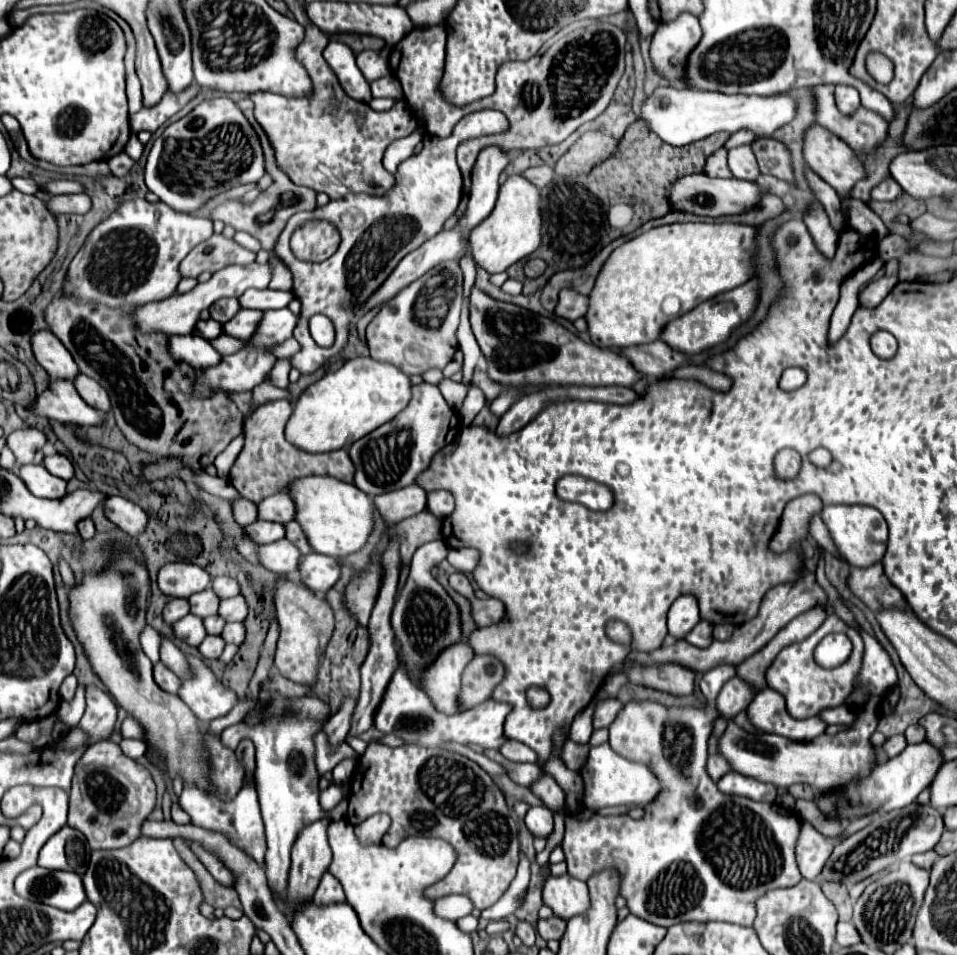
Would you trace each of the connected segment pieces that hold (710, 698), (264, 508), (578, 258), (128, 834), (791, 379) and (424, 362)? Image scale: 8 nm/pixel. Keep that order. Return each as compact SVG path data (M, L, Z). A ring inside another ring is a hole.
M719 665L719 667L709 669L703 675L703 679L699 683L703 695L707 697L707 707L703 707L703 709L697 709L697 707L669 709L669 707L663 707L663 705L651 703L651 701L631 701L631 703L627 703L623 707L623 711L611 723L609 733L611 733L611 747L615 749L615 753L619 753L621 757L625 757L629 761L637 761L637 763L647 765L649 769L653 769L653 773L661 781L659 795L655 797L655 801L651 801L649 805L645 805L645 809L643 809L645 815L641 819L631 819L629 815L607 815L607 817L603 817L599 813L595 813L591 819L577 819L573 815L567 815L565 817L563 851L565 851L569 875L575 877L575 879L587 881L591 875L601 873L605 869L617 871L619 873L619 879L621 879L621 883L619 883L619 895L627 901L627 909L633 915L641 917L641 919L645 919L649 923L661 925L661 927L671 927L671 925L681 923L681 921L725 921L725 923L735 923L735 925L751 927L753 921L755 921L755 905L753 905L753 901L757 897L761 897L761 893L765 893L769 889L777 889L777 887L793 887L793 885L797 885L801 881L801 873L799 873L799 867L797 867L797 861L795 861L795 845L797 845L797 839L799 839L799 833L801 833L801 821L795 815L795 811L781 809L775 803L759 803L759 801L751 801L751 799L745 799L745 797L731 797L731 795L719 793L717 785L713 783L713 779L707 773L707 739L711 735L713 721L719 717L719 711L715 707L715 699L717 699L721 687L731 677L735 677L735 667L733 665Z
M275 493L271 497L265 497L265 501L261 501L257 505L257 519L265 519L265 521L275 521L275 523L289 523L293 521L293 501L291 497L285 493Z
M635 121L627 127L615 153L601 165L597 165L591 173L563 179L555 177L545 189L541 189L541 245L537 249L539 255L533 255L547 261L543 279L551 277L557 271L573 269L573 265L585 265L611 239L627 235L639 229L649 219L657 219L669 213L669 183L689 173L701 173L707 155L723 147L727 139L729 133L723 131L709 135L699 143L671 147L663 143L655 133L649 133L649 129L645 129L641 121ZM615 203L631 205L633 219L625 229L609 227L609 231L603 231L603 227L607 227L607 209Z
M97 741L81 755L75 765L69 827L81 831L91 849L121 849L141 835L141 823L155 807L155 783L151 773L137 761L123 755L117 743Z
M789 367L783 371L779 387L781 387L783 391L793 391L793 389L799 389L806 381L807 373L803 369L799 367Z
M443 261L407 285L381 307L367 327L371 357L395 365L407 375L421 375L431 367L443 369L457 351L457 325L463 305L463 273L457 261Z

